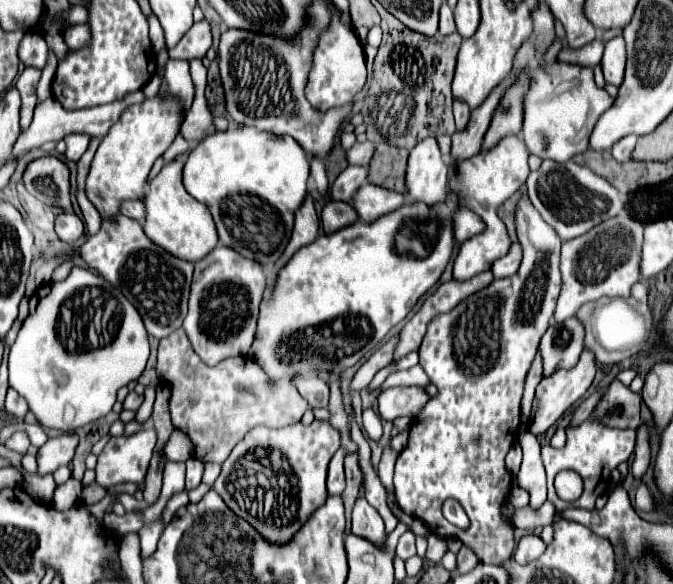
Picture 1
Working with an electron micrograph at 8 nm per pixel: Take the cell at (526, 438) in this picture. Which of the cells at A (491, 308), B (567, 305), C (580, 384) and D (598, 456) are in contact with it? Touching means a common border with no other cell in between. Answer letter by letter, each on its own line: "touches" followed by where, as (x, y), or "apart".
A: touches (518, 433)
B: apart
C: touches (530, 432)
D: touches (545, 472)

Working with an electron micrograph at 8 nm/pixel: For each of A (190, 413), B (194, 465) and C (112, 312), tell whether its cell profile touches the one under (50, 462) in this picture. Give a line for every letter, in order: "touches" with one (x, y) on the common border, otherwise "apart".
A: apart
B: apart
C: touches (65, 432)

